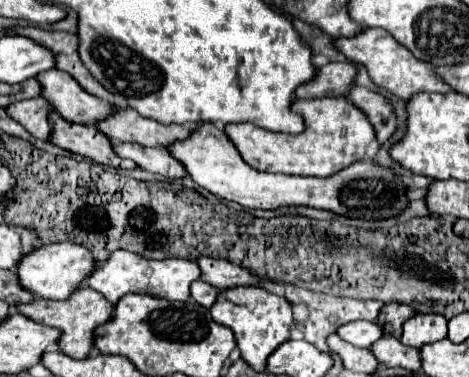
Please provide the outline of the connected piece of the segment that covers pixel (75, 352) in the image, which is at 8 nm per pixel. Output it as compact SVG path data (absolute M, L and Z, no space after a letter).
M80 288L70 296L68 300L36 300L32 304L20 304L16 306L18 312L28 316L30 320L36 320L46 326L54 326L62 330L62 338L58 340L58 346L62 352L66 352L72 358L86 358L94 350L94 330L102 324L106 324L114 316L114 306L96 290L92 288Z

